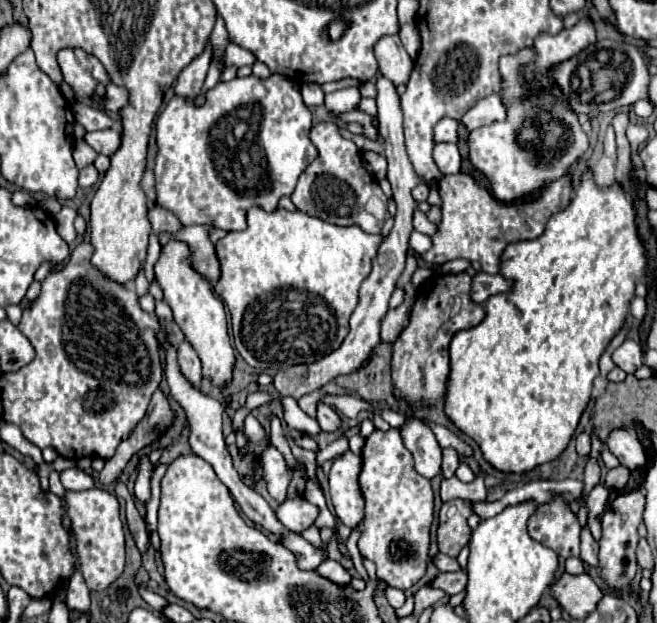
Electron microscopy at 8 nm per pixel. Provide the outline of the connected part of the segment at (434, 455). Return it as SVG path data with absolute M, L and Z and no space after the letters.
M407 416L399 428L405 446L415 458L415 470L425 478L441 474L441 448L433 430L417 416Z

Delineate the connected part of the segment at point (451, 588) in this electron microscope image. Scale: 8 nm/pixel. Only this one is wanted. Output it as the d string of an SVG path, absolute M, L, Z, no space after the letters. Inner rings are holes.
M445 572L445 574L439 574L435 580L431 580L427 586L439 588L447 596L453 596L453 594L463 592L465 584L467 584L467 574L465 572Z

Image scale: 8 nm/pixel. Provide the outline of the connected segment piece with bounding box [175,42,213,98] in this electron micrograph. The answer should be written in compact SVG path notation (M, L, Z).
M207 42L203 54L199 54L189 66L185 66L177 78L177 84L175 84L175 92L181 94L181 96L189 96L189 98L195 98L199 92L201 92L201 86L205 82L205 76L207 76L207 70L209 70L209 62L211 62L211 46Z

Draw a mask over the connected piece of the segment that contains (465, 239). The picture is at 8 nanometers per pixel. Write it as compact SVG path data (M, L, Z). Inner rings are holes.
M459 172L459 174L447 174L439 182L439 196L441 196L441 212L443 220L439 224L439 232L433 236L433 248L425 252L421 258L429 264L445 264L455 258L467 258L467 260L479 260L483 266L483 272L487 274L499 274L501 268L501 254L511 242L519 240L533 240L543 234L547 220L565 210L571 202L573 184L571 176L565 174L557 180L553 180L539 198L531 200L517 200L511 204L499 202L493 198L493 194L483 188L471 174ZM499 228L503 232L503 238L491 238L489 230Z

